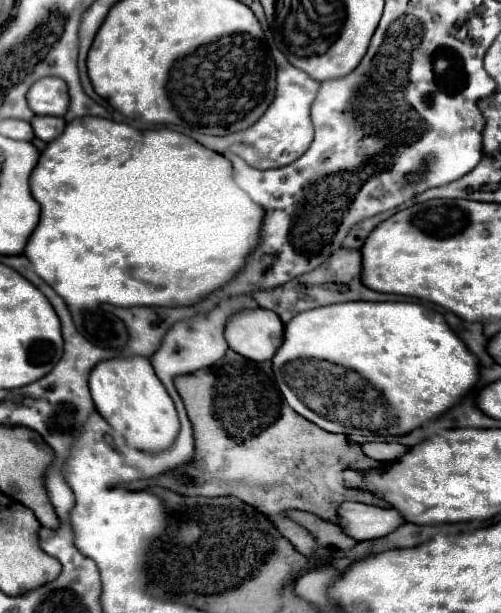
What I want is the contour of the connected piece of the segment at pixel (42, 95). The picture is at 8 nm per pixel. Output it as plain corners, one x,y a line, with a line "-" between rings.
54,76
36,80
28,94
28,106
40,116
64,116
68,110
68,88
66,82

